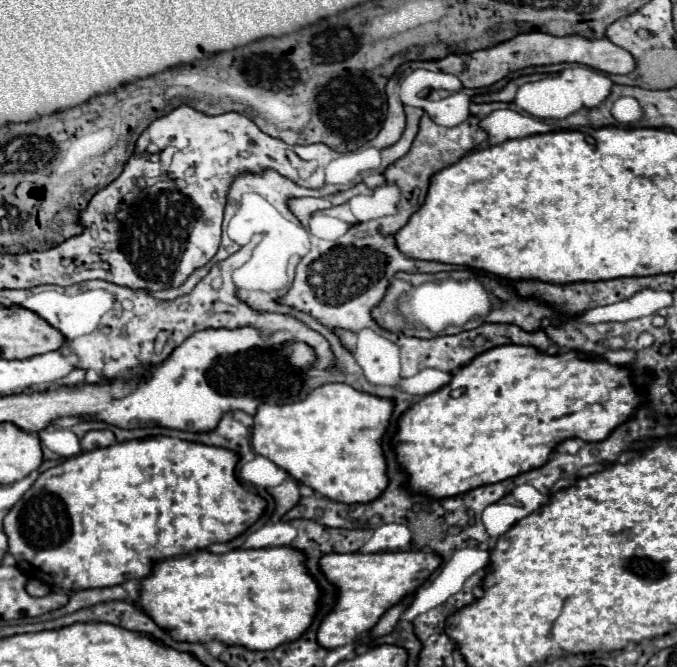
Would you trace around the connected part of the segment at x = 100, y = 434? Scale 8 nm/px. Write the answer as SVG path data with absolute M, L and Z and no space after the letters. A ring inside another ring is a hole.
M90 430L86 432L86 436L80 440L82 444L82 450L96 450L96 448L104 448L104 446L110 446L114 444L116 438L110 430Z

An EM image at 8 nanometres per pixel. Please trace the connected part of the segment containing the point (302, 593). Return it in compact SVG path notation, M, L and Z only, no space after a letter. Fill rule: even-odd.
M274 546L274 548L258 548L258 550L240 548L240 550L226 552L226 554L212 554L208 550L198 550L194 554L188 554L188 556L158 562L156 568L152 570L152 576L142 580L142 594L140 594L140 600L136 604L140 604L140 608L144 608L156 620L156 624L160 624L160 628L168 630L174 640L188 640L188 642L202 642L202 644L206 644L210 640L220 640L224 644L240 644L240 646L252 648L252 650L272 650L272 648L278 648L280 644L288 644L288 642L298 640L312 626L316 612L320 608L320 598L322 598L322 588L310 576L310 572L306 568L304 552L300 552L298 548L292 548L292 546Z

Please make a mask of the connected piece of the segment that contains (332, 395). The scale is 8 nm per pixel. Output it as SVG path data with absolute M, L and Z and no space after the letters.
M324 384L316 388L306 400L294 404L262 404L254 414L252 446L260 456L270 458L276 466L284 468L294 480L310 486L314 492L344 504L368 504L382 496L382 492L388 488L382 438L388 432L392 412L392 398L360 392L348 384Z

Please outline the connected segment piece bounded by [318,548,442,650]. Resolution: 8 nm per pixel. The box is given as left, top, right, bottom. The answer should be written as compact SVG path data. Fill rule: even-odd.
M430 548L424 550L402 550L402 552L378 552L378 554L332 554L320 560L320 568L326 578L338 586L340 596L334 610L324 616L318 628L320 646L334 650L356 642L362 632L374 628L380 616L400 604L404 598L412 596L430 574L442 564L440 554Z

